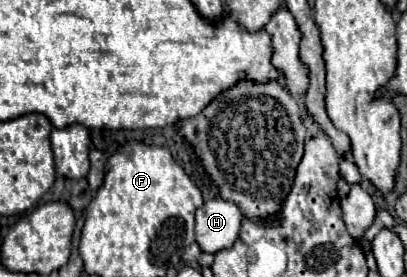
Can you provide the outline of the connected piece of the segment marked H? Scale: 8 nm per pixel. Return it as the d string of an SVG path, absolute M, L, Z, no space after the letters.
M211 198L195 212L195 240L203 252L219 252L233 246L241 228L241 210L237 204Z

